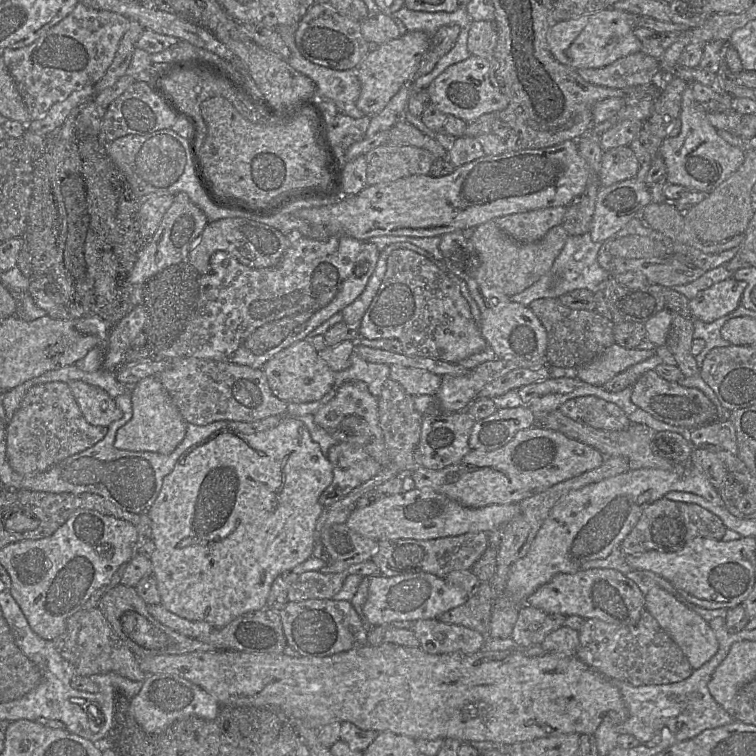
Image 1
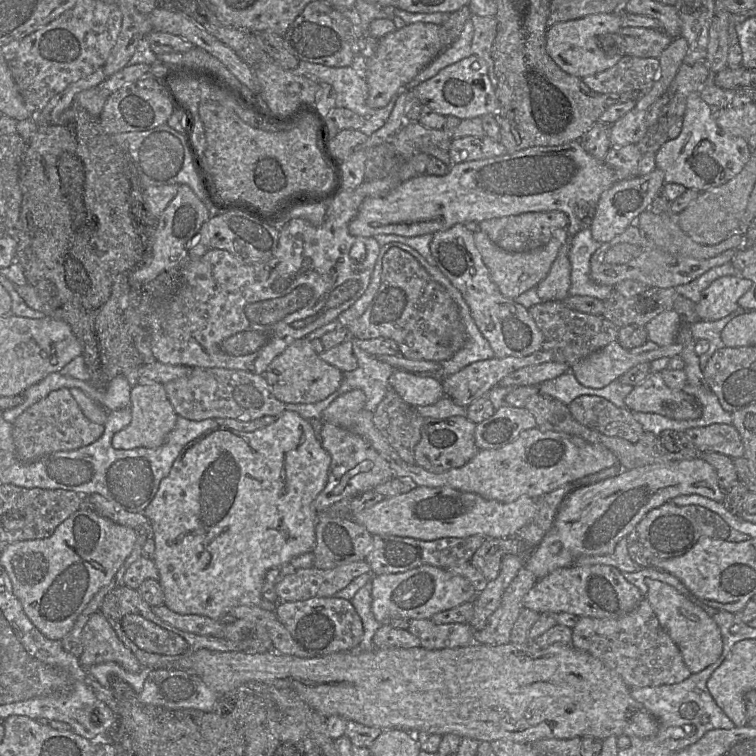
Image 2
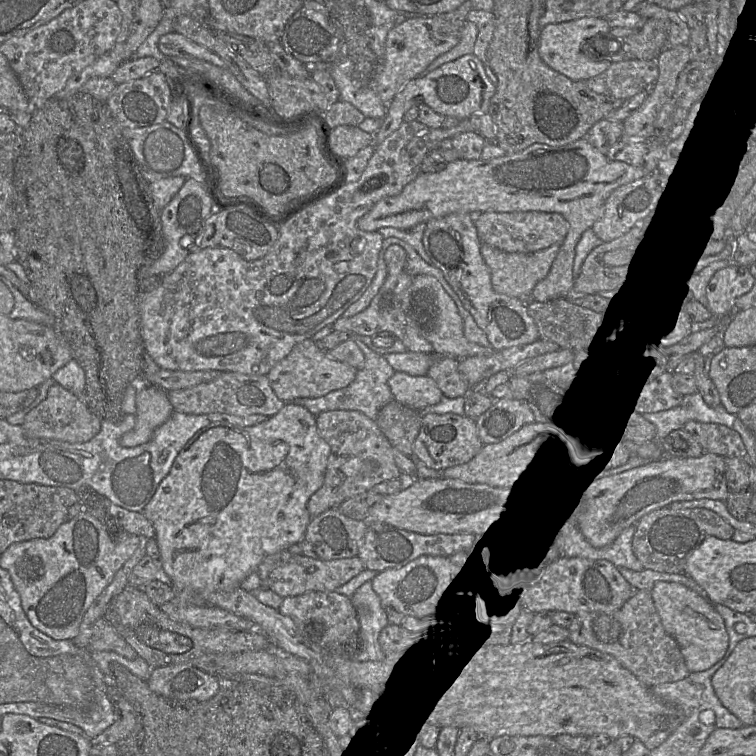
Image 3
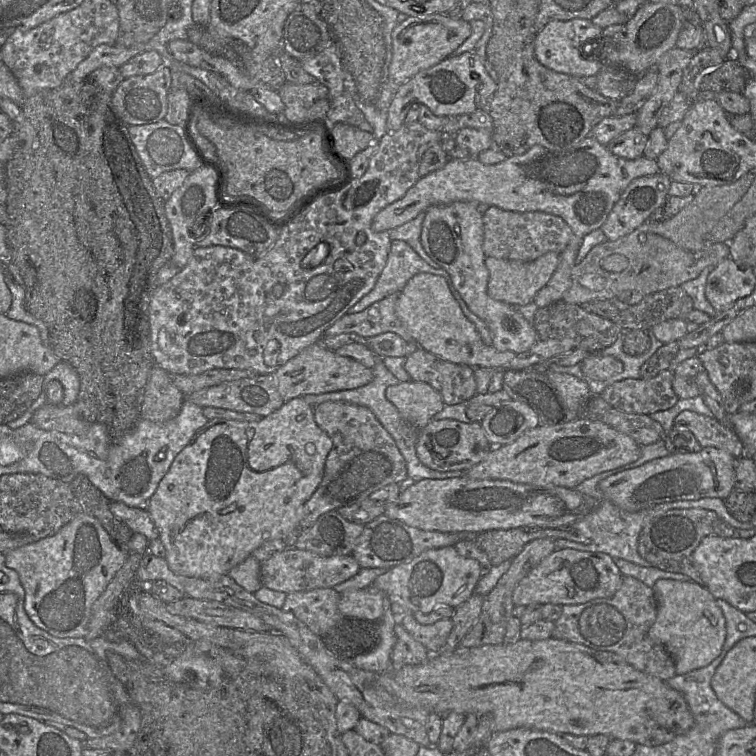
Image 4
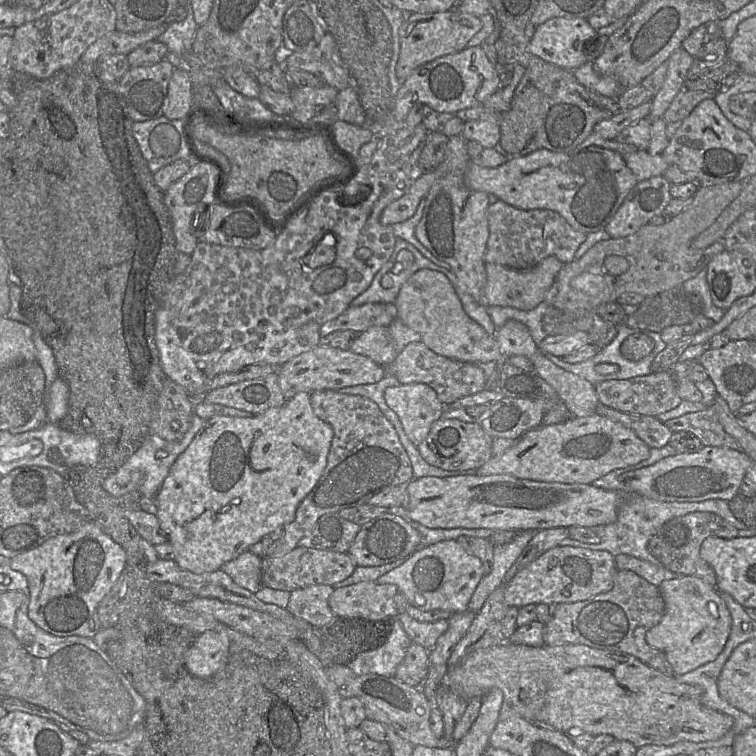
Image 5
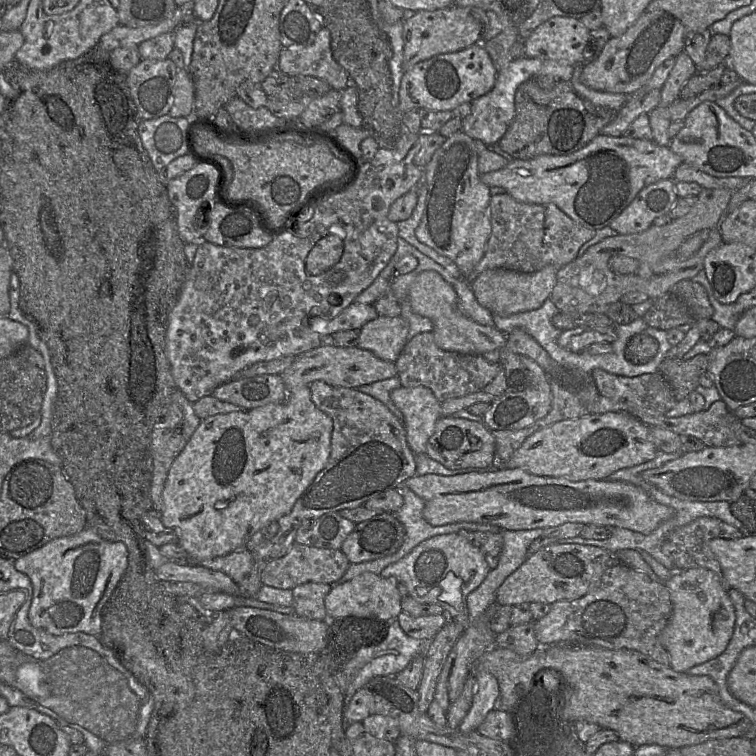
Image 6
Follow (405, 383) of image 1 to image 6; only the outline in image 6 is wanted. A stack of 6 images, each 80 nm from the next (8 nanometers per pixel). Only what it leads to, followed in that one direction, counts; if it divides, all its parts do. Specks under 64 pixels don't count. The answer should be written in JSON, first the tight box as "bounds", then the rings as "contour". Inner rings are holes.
{"bounds":[390,386,442,454],"contour":[[[424,386],[400,387],[390,393],[390,398],[404,416],[408,446],[414,454],[425,454],[426,444],[435,431],[436,422],[442,417],[441,403],[433,392]]]}

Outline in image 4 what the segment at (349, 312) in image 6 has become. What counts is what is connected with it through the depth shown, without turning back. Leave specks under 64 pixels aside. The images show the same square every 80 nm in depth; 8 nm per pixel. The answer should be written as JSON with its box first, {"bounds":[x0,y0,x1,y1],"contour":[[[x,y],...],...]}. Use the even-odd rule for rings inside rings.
{"bounds":[325,293,415,342],"contour":[[[400,293],[391,294],[373,303],[363,311],[345,314],[325,331],[326,337],[342,333],[356,333],[369,338],[385,332],[393,332],[407,342],[415,342],[396,315],[395,305]]]}

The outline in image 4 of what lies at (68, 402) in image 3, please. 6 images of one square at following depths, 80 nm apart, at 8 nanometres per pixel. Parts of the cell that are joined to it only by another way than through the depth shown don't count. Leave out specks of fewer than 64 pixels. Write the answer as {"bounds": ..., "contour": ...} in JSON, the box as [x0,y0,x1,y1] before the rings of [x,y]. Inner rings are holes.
{"bounds":[32,381,91,435],"contour":[[[51,381],[47,387],[46,403],[32,416],[32,423],[47,431],[58,431],[69,435],[86,433],[91,424],[84,420],[76,404],[63,406],[64,390],[60,382]]]}

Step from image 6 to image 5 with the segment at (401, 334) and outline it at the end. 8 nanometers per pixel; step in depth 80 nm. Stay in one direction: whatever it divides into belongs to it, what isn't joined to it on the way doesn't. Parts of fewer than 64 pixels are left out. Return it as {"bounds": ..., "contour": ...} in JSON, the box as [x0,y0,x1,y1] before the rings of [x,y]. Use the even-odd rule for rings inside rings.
{"bounds":[350,326,397,366],"contour":[[[372,326],[358,335],[350,351],[364,355],[381,366],[392,365],[397,353],[387,327]]]}

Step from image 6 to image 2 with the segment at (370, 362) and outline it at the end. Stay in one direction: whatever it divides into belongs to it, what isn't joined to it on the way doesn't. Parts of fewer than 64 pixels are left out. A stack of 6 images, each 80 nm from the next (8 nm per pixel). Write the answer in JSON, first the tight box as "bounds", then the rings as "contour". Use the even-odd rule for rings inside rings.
{"bounds":[263,338,343,404],"contour":[[[301,338],[278,355],[263,374],[273,395],[285,404],[310,404],[320,402],[341,385],[343,372],[320,358],[311,341]]]}

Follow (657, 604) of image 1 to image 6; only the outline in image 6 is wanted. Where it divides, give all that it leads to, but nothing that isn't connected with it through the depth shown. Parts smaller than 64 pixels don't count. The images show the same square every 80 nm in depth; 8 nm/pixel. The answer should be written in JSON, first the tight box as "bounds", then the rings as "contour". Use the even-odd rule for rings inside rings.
{"bounds":[659,568,735,672],"contour":[[[706,568],[677,570],[665,586],[670,593],[672,614],[659,635],[659,642],[669,653],[670,667],[676,672],[686,672],[726,649],[735,627],[735,608],[721,576]]]}

